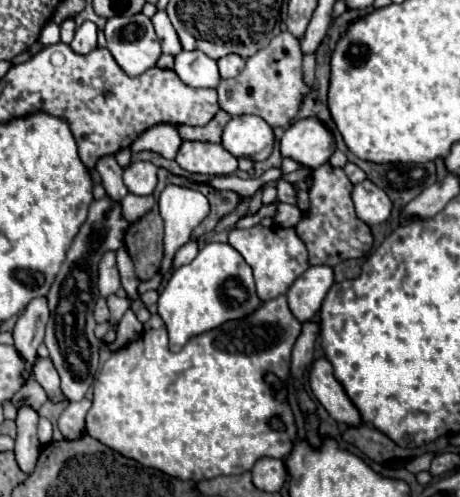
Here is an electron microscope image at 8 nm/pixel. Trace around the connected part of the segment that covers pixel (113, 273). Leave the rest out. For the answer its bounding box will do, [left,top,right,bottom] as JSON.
[99,252,119,298]

